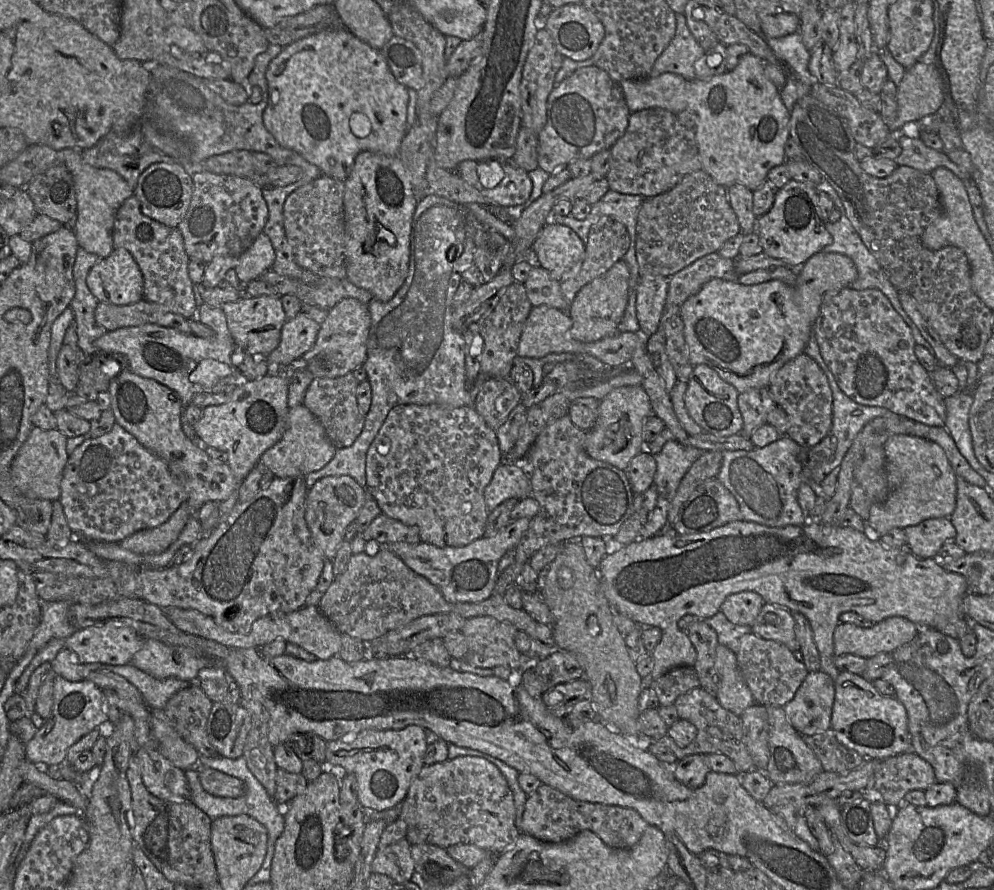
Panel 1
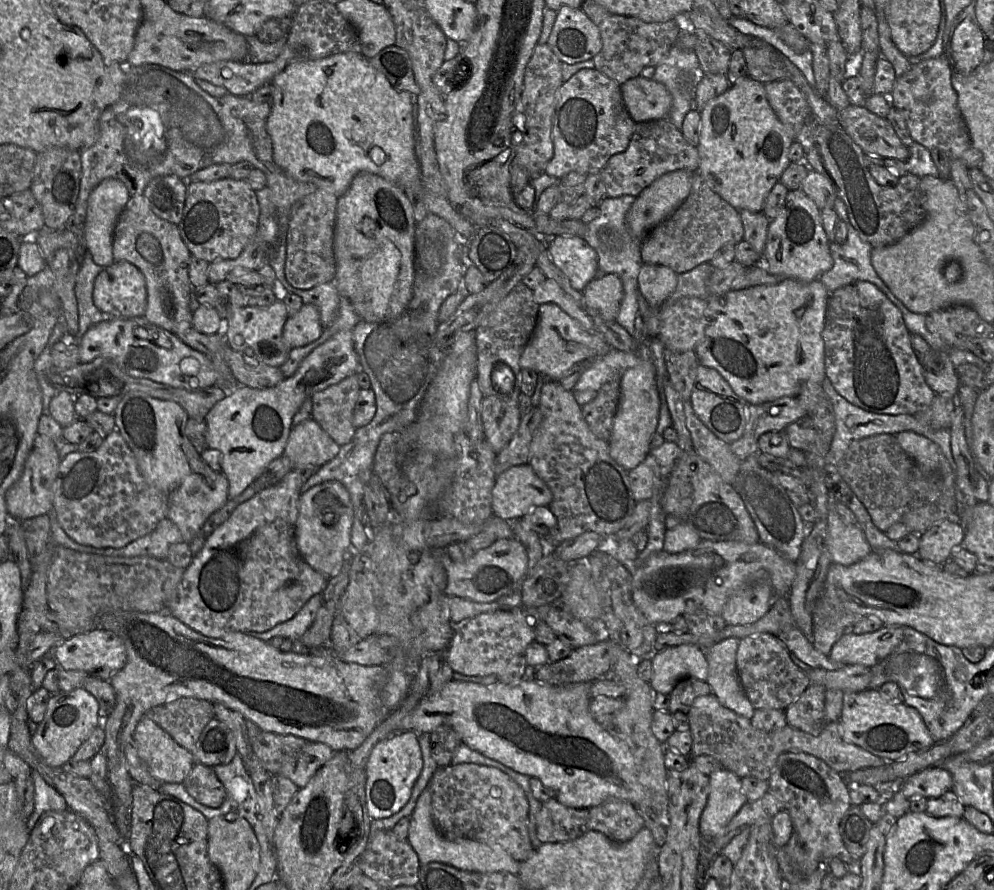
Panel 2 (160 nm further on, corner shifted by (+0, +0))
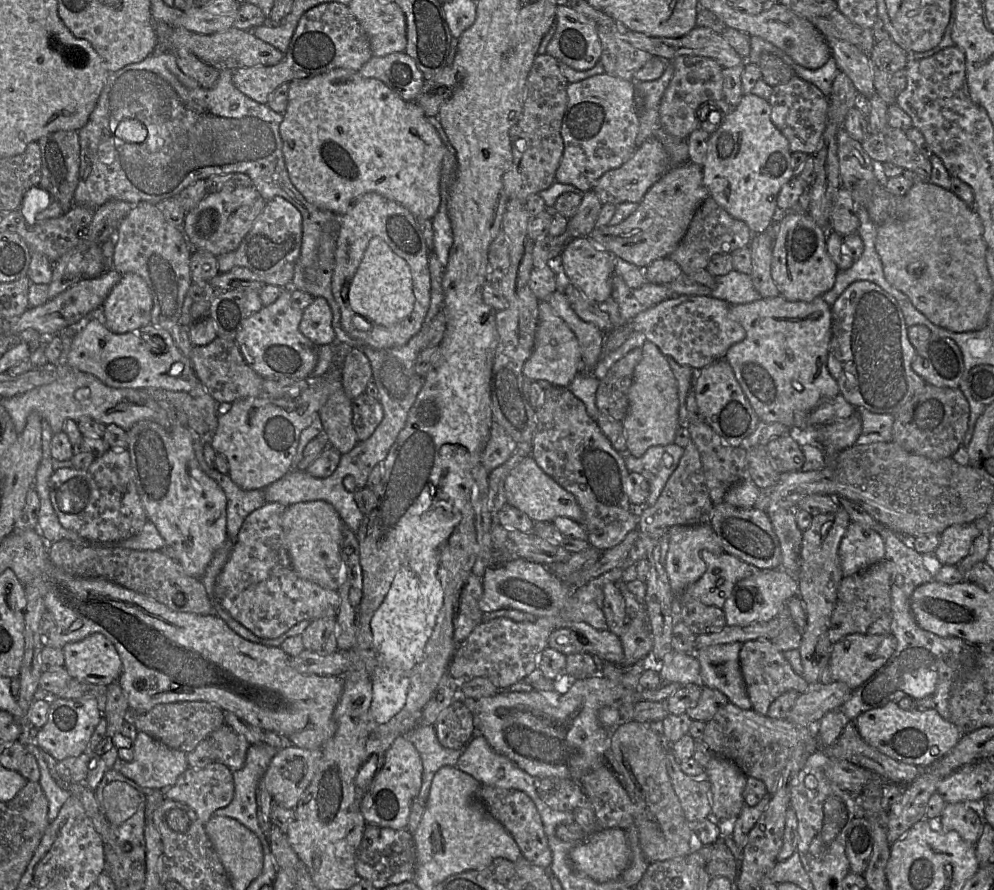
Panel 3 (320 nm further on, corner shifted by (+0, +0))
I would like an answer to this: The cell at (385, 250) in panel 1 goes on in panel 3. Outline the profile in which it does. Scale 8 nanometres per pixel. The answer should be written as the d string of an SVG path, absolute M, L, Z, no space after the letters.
M376 192L365 193L355 199L350 209L341 215L340 230L335 251L335 266L332 276L332 293L340 309L341 326L356 342L376 349L386 349L406 344L421 329L430 305L429 248L418 226L417 218L404 206L391 201Z

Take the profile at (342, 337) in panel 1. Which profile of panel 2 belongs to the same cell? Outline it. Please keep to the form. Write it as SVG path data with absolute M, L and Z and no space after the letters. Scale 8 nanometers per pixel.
M341 330L314 349L300 363L296 372L269 388L238 386L234 393L218 402L207 414L206 440L208 447L219 450L223 455L222 473L229 482L228 497L238 497L250 484L258 479L274 459L281 457L286 447L292 419L302 403L315 393L337 384L360 368L359 356L354 347L352 330Z

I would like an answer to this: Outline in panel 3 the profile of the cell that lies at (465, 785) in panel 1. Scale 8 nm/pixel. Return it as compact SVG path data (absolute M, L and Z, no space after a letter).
M481 785L476 798L490 815L499 821L510 833L526 860L535 866L549 869L552 863L552 853L548 839L536 806L527 794L519 790Z

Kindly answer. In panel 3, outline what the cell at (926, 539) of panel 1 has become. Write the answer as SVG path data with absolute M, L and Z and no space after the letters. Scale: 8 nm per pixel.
M975 522L952 525L940 534L939 545L933 554L942 565L958 565L969 554L977 535Z

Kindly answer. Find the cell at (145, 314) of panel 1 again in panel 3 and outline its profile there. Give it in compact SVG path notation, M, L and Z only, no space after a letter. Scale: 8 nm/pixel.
M217 336L204 346L193 346L190 360L205 390L219 403L233 403L263 393L263 380L245 361L235 340Z

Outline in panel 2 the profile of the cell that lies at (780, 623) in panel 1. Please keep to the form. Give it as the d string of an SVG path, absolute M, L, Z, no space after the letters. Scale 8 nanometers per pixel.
M797 627L781 632L777 638L790 652L813 669L838 670L844 666L842 663L833 661L829 655L817 651L812 642Z

